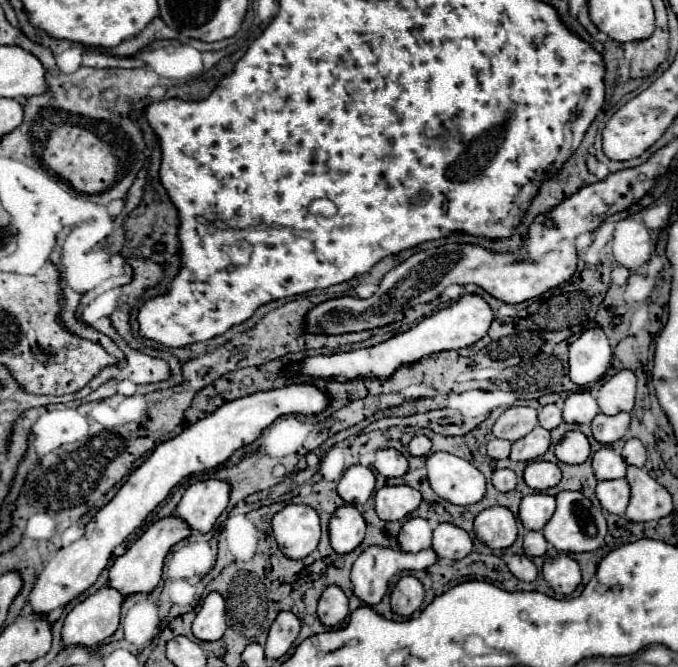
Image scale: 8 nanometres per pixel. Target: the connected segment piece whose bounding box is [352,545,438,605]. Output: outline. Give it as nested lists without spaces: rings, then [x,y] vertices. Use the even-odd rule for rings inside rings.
[[[368,547],[366,551],[362,551],[352,567],[352,585],[354,585],[354,595],[360,597],[364,603],[368,605],[376,605],[380,603],[380,599],[386,595],[390,579],[404,571],[404,569],[426,569],[430,565],[434,565],[438,561],[434,549],[424,549],[420,553],[404,553],[404,551],[394,551],[390,547]]]

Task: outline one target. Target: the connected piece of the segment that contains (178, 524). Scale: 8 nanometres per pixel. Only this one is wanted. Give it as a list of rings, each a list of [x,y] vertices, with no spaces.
[[[168,515],[160,521],[156,521],[152,527],[148,527],[148,531],[122,555],[114,561],[114,565],[110,567],[110,579],[108,583],[118,589],[122,595],[132,595],[132,593],[146,593],[152,591],[160,579],[162,579],[162,565],[164,565],[164,557],[170,551],[172,545],[176,545],[178,541],[186,539],[192,533],[190,525],[176,517],[176,515]]]

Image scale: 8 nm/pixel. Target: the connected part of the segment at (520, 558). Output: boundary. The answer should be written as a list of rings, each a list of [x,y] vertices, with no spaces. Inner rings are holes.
[[[508,555],[506,565],[508,565],[508,571],[522,581],[534,581],[538,575],[534,563],[526,555]]]

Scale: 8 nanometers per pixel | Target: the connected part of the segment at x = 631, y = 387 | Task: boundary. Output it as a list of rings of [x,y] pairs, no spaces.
[[[630,369],[618,371],[610,377],[598,391],[600,411],[606,415],[616,415],[620,411],[632,411],[636,395],[636,375]]]

